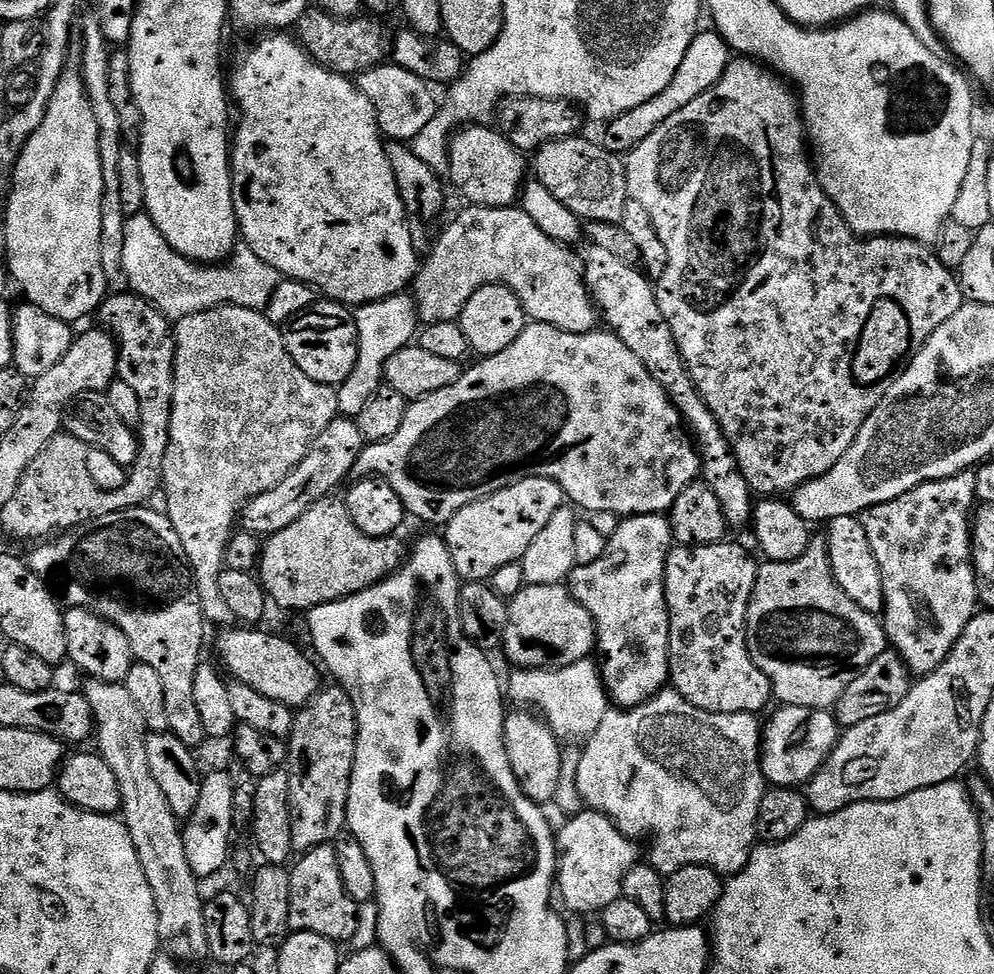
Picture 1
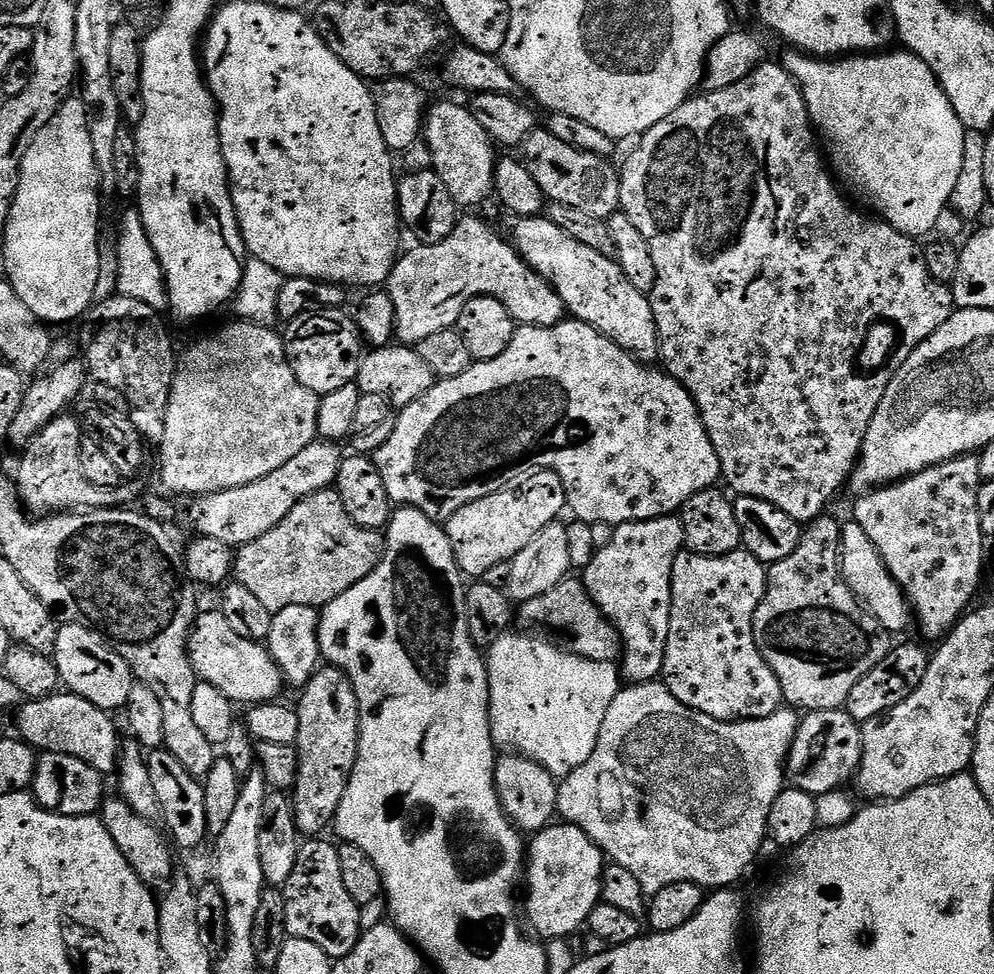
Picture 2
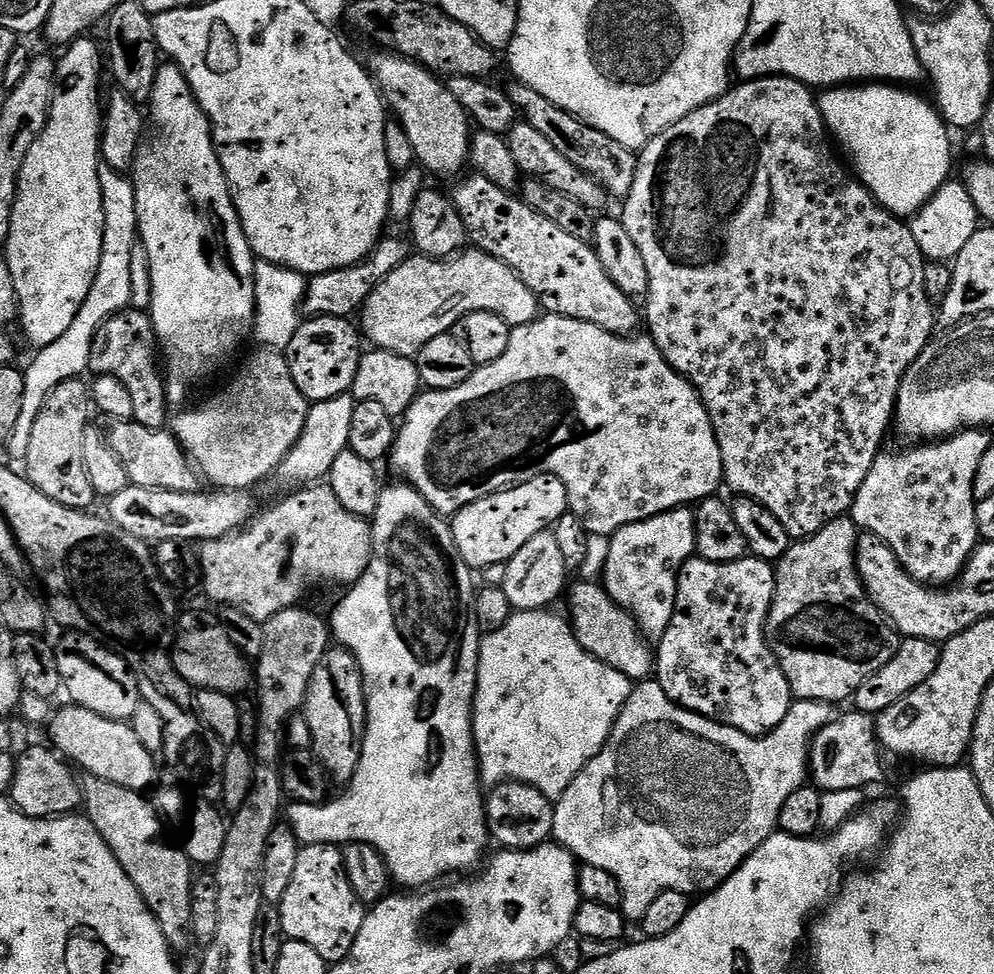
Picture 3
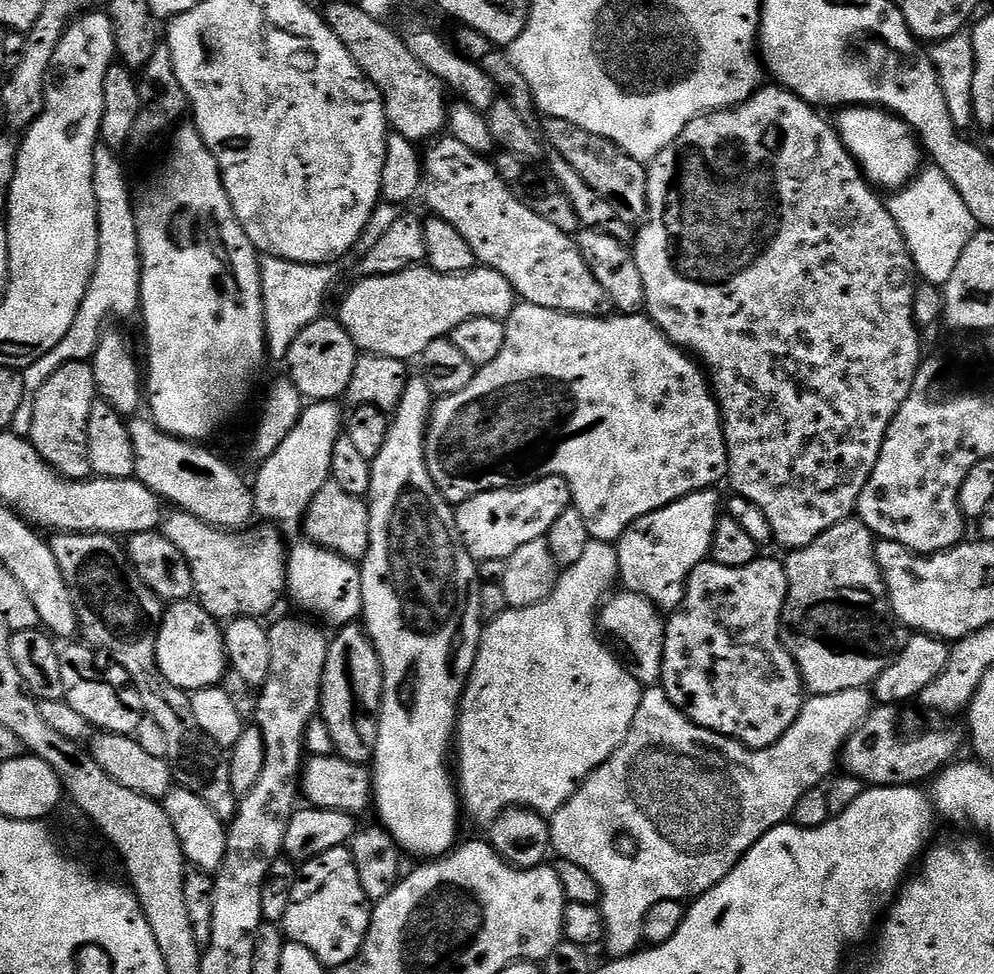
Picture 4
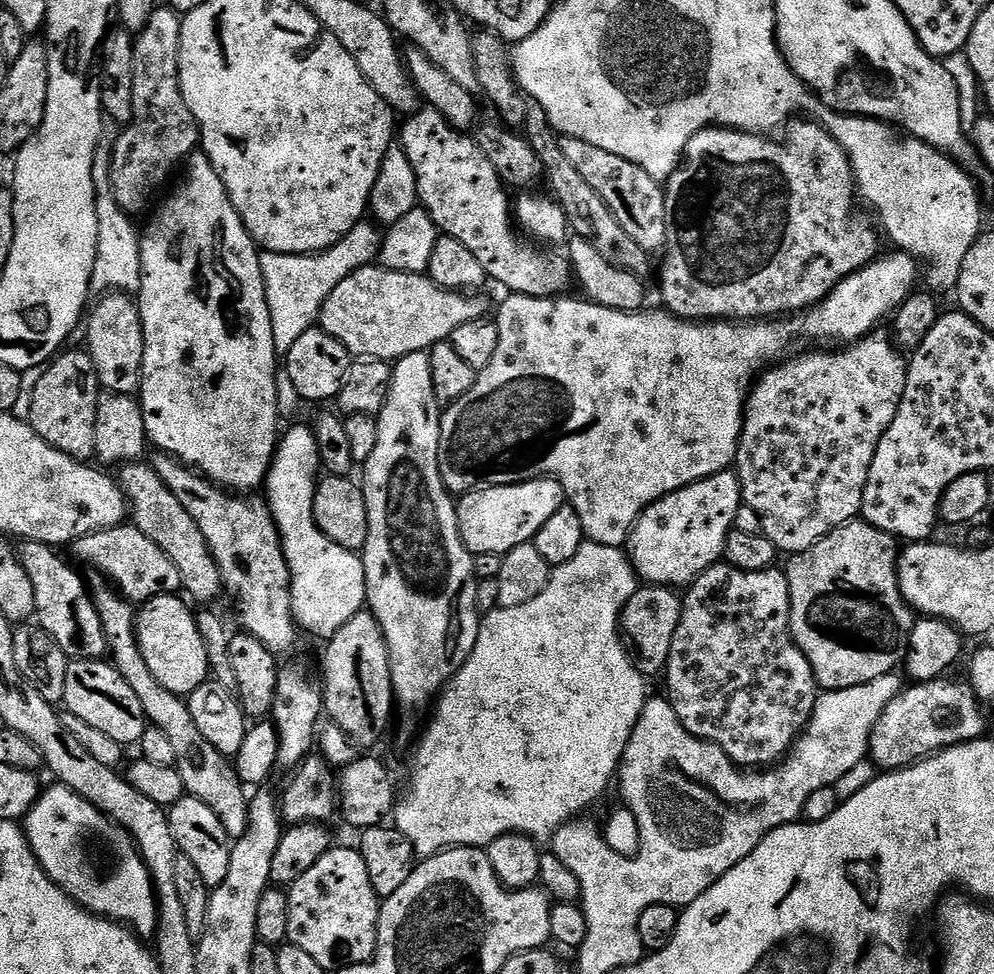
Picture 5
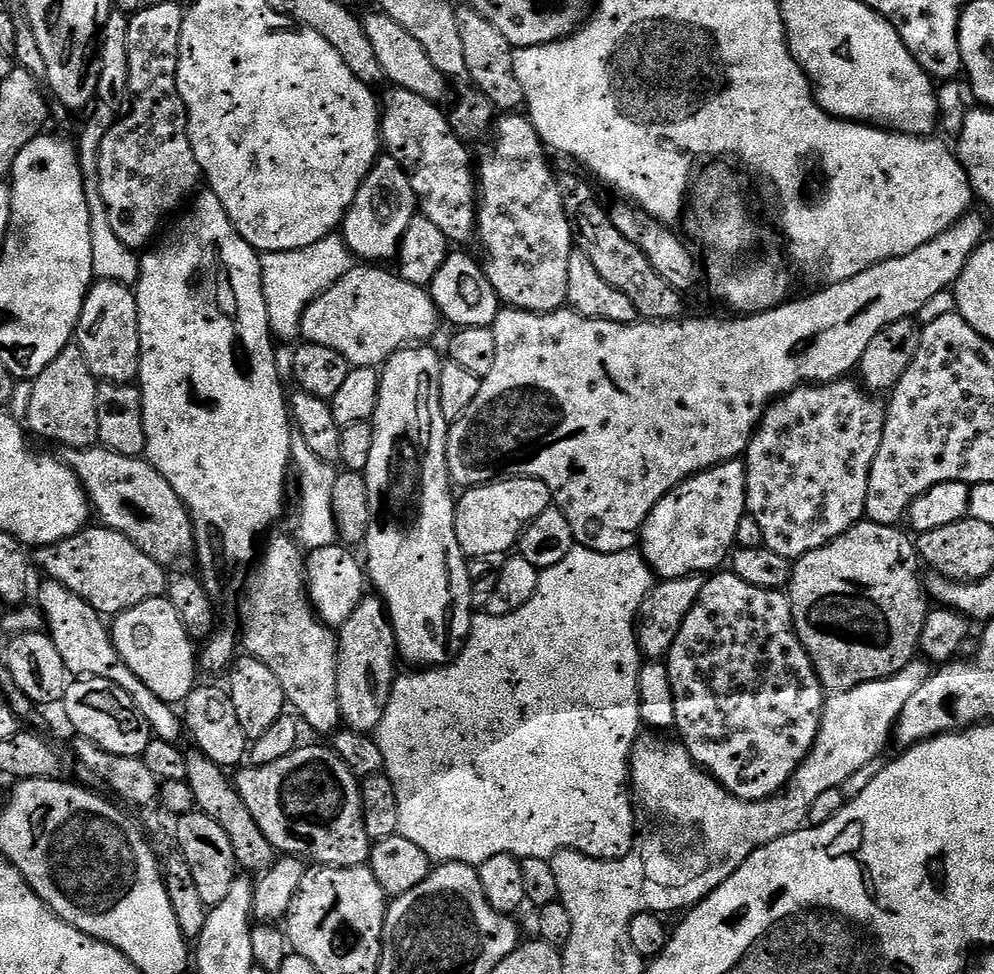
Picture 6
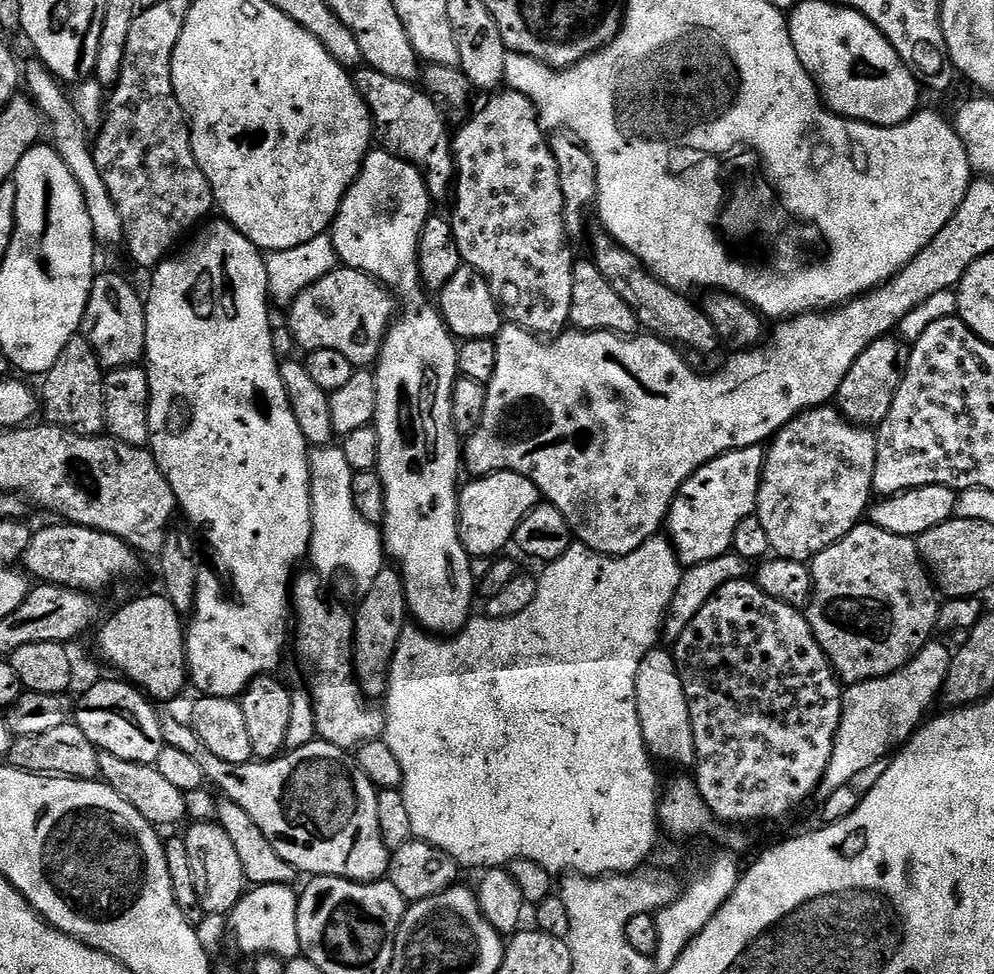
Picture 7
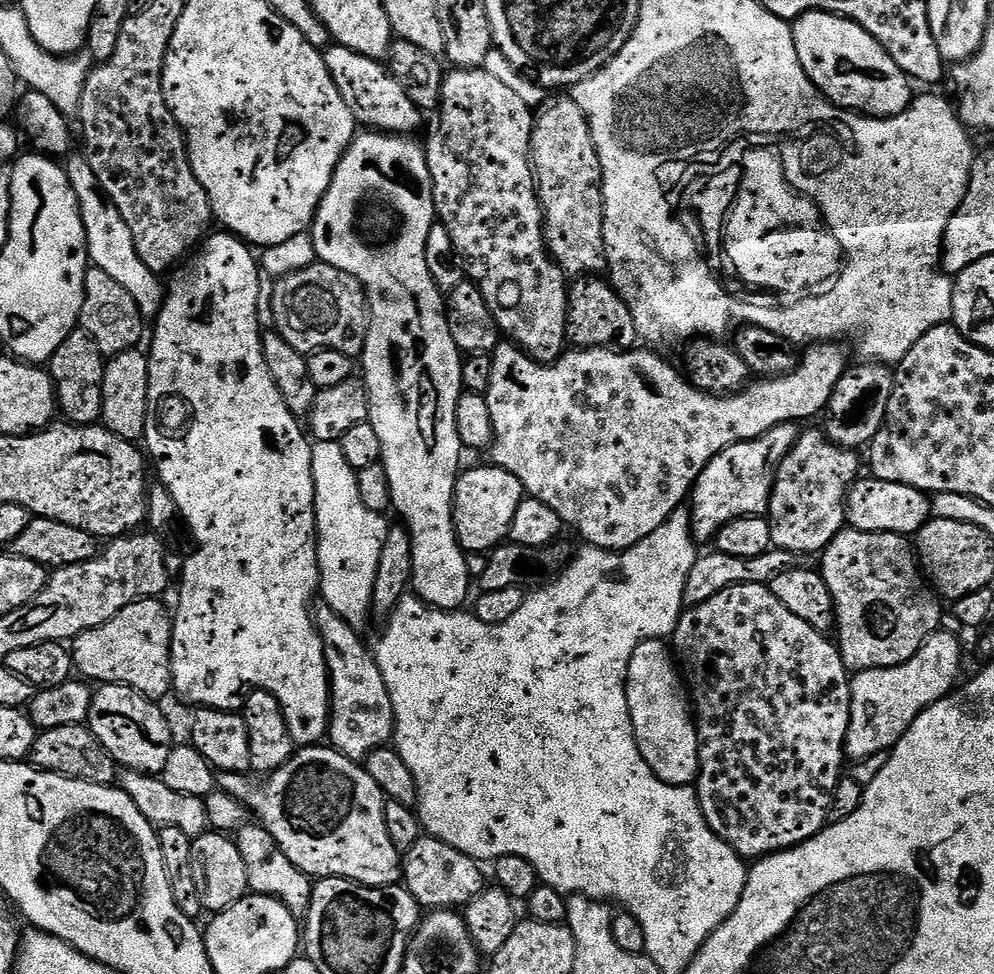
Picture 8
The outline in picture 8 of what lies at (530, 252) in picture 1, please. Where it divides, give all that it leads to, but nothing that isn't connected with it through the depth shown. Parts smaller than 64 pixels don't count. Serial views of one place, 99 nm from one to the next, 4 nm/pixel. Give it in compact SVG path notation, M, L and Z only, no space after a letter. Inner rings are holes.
M319 262L311 264L288 276L281 276L275 281L272 288L272 316L276 319L275 331L280 333L294 350L311 354L320 348L338 350L342 354L353 358L359 357L366 346L368 333L368 298L364 294L364 287L356 276L346 274L329 264Z

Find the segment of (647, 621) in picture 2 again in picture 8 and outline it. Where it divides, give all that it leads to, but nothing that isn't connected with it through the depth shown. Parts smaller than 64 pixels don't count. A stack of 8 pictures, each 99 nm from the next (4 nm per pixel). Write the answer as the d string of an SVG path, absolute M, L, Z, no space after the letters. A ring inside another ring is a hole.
M796 424L774 426L774 430L750 442L722 450L722 454L708 463L690 493L692 536L697 542L715 541L726 522L734 522L743 516L767 517L776 471L800 433L801 429Z

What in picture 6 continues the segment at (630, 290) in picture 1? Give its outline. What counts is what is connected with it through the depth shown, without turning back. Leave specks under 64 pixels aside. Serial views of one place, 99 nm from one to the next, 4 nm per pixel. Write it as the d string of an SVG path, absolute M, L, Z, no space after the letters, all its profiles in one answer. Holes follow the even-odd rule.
M395 86L387 89L389 92L382 96L382 115L380 118L380 138L382 148L387 155L393 156L401 166L404 173L410 178L412 189L416 195L416 203L419 211L446 238L456 246L468 246L473 243L477 235L476 214L478 211L478 172L474 167L474 156L471 156L469 145L464 144L454 135L452 127L448 125L448 117L435 104L431 104L426 98L422 98L413 92L407 92L405 88Z

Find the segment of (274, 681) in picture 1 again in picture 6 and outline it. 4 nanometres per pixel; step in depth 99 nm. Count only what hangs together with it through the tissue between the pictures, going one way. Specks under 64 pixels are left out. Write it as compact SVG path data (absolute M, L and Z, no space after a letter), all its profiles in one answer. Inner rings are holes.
M147 600L134 606L111 621L110 631L120 663L130 666L130 670L134 670L134 674L138 674L138 678L146 682L146 686L150 686L150 690L154 690L162 702L173 706L183 705L198 684L198 648L170 600Z

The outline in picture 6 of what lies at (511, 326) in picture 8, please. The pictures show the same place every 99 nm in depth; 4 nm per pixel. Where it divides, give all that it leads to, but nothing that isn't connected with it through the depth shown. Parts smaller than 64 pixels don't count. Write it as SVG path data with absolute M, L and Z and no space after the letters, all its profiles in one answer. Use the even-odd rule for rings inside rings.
M504 114L497 119L494 125L496 141L478 156L478 211L476 214L476 230L478 233L478 244L484 247L482 255L482 267L490 286L498 294L501 305L509 308L521 308L527 312L558 312L565 307L568 291L566 290L566 269L570 267L570 254L574 251L574 233L568 215L564 209L564 195L560 192L560 182L557 173L552 173L548 165L548 156L544 153L545 141L536 133L536 128L531 120L524 114Z

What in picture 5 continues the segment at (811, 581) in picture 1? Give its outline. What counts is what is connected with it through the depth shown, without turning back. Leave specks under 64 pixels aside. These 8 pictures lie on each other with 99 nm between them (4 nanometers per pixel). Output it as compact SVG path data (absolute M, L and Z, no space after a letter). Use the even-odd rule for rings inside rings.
M857 518L850 524L843 524L841 528L834 529L826 538L822 538L810 550L797 552L786 567L788 578L788 593L790 594L790 614L788 626L792 633L793 644L798 645L800 653L810 662L814 670L814 678L821 689L833 692L834 690L846 690L850 686L862 686L866 682L874 682L874 678L891 676L903 665L904 656L908 652L908 639L914 623L913 609L904 601L904 595L900 592L900 583L896 577L896 558L898 555L897 537L876 528L863 518Z

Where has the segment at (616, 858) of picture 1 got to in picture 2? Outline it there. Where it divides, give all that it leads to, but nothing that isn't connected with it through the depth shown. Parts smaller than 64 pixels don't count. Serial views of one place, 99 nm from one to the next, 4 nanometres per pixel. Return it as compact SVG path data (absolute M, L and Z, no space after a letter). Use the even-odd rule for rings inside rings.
M553 822L535 833L526 848L528 920L532 923L531 931L540 938L568 938L571 932L583 929L594 906L601 903L605 867L604 852L589 838L586 830L578 826Z

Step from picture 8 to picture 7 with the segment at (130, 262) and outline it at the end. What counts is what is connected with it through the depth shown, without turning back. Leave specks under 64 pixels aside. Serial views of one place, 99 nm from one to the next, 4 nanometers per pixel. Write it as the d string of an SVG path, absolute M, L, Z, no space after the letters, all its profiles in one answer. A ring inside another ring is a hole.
M32 58L29 64L25 63L22 68L22 80L26 85L27 95L40 108L40 113L46 117L47 127L52 128L52 140L50 146L66 162L66 170L74 174L78 182L78 190L82 190L82 198L86 202L86 211L90 214L92 232L97 241L104 244L124 244L124 227L122 216L118 214L118 206L114 206L114 198L110 198L110 190L106 190L106 181L98 170L98 162L94 162L92 144L90 143L89 129L85 128L82 118L78 114L73 97L64 93L65 87L61 81L53 76L39 58Z

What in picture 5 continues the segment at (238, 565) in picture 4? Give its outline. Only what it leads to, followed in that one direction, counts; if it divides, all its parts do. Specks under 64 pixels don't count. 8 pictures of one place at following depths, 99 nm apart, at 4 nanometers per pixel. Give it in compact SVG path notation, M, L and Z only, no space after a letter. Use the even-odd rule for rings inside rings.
M137 462L125 464L119 469L118 483L124 492L125 501L130 502L130 520L150 542L162 546L166 550L166 558L178 566L180 583L183 591L189 592L198 605L208 606L211 600L222 596L222 585L220 583L220 571L214 562L212 553L208 550L208 539L202 534L198 522L186 514L186 506L178 502L178 498L162 482L155 467L151 463Z

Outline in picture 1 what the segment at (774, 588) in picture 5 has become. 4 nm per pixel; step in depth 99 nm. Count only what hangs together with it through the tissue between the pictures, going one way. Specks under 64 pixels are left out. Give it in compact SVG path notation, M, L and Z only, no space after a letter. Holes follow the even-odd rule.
M731 542L711 544L710 546L698 546L697 548L676 546L673 547L672 551L668 554L666 574L664 575L664 589L666 590L668 617L670 618L670 646L668 647L668 675L670 677L670 684L675 692L682 694L682 698L686 698L686 702L690 702L694 706L698 706L707 712L725 712L726 714L751 712L753 714L760 714L763 713L762 710L768 703L773 703L774 697L770 682L766 678L766 674L762 674L762 670L758 670L758 666L754 666L754 662L748 653L748 631L746 630L746 622L748 621L750 598L752 597L754 582L756 581L757 567L757 561L752 561L751 554L748 553L742 545L731 544Z

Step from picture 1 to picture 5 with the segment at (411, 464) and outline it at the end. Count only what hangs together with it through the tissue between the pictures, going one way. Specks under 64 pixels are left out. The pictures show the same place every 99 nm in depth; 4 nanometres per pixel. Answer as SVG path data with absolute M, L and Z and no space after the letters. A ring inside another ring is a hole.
M893 251L893 256L881 255L865 268L859 268L850 274L829 296L791 318L768 318L763 322L693 322L679 320L667 310L660 312L619 312L606 306L598 306L587 298L568 300L550 296L505 295L500 304L500 313L494 316L498 326L498 351L495 352L490 366L478 373L474 386L462 394L453 404L443 409L440 417L440 449L438 466L444 486L452 494L467 494L478 490L490 490L494 486L521 484L527 480L555 478L564 488L567 503L578 510L585 537L593 544L623 549L632 534L632 525L640 515L664 496L682 490L691 484L697 484L720 472L729 471L736 458L736 447L740 441L740 430L744 424L744 401L750 385L765 370L781 363L793 351L792 340L809 340L812 346L847 346L864 339L877 331L880 324L889 319L900 304L911 296L916 284L917 261L907 252Z

